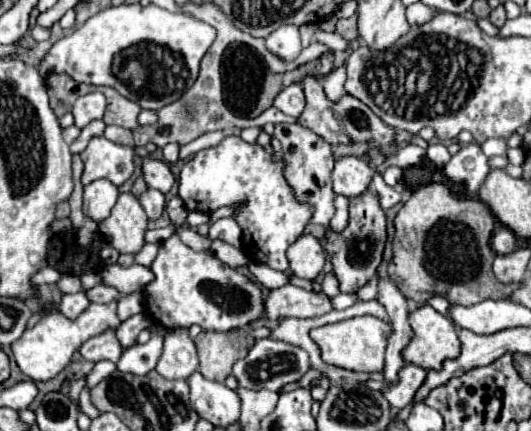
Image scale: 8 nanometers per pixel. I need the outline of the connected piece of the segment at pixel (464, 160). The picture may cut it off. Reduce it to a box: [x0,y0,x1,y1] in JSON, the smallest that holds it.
[444,143,490,197]

